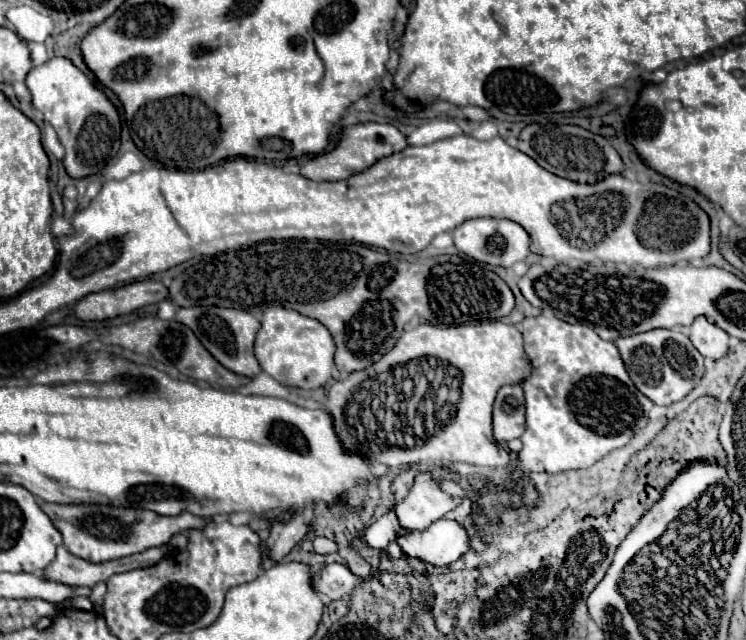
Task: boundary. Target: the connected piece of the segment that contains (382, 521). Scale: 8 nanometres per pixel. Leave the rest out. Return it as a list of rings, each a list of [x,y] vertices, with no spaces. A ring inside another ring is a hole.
[[[387,512],[385,516],[381,516],[379,520],[375,520],[373,524],[369,524],[365,530],[363,530],[363,542],[369,546],[369,548],[375,548],[375,550],[385,550],[389,542],[393,542],[397,538],[397,532],[399,532],[399,522],[397,522],[397,516],[395,512]]]

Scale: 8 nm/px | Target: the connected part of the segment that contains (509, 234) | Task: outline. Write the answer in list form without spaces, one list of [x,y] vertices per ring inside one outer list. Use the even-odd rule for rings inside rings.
[[[495,218],[465,220],[461,226],[453,230],[453,240],[457,250],[465,252],[469,258],[493,266],[513,266],[515,262],[525,260],[529,254],[529,234],[525,232],[523,226],[511,220],[495,220]]]

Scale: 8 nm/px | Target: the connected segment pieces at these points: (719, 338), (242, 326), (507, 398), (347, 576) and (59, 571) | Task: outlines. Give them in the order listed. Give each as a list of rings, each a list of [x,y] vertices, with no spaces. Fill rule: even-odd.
[[[703,316],[695,318],[689,334],[693,346],[711,360],[719,360],[729,352],[729,334],[719,326],[707,322]]]
[[[179,308],[175,314],[175,320],[189,326],[195,336],[203,342],[203,346],[229,370],[235,374],[251,376],[255,378],[261,368],[253,354],[253,342],[255,334],[259,330],[259,320],[249,312],[239,312],[235,308]]]
[[[519,384],[503,386],[493,404],[493,438],[509,442],[525,432],[525,398]]]
[[[329,564],[313,578],[315,590],[329,596],[329,600],[341,600],[343,596],[349,596],[361,582],[363,578],[353,574],[345,564]]]
[[[59,546],[57,558],[45,568],[45,578],[63,582],[69,586],[93,588],[97,582],[105,582],[113,574],[147,568],[147,566],[157,564],[159,560],[163,560],[161,548],[149,548],[147,552],[139,552],[135,556],[125,556],[119,560],[107,560],[103,564],[95,564],[95,562],[83,560],[83,558],[67,552],[65,546]]]

